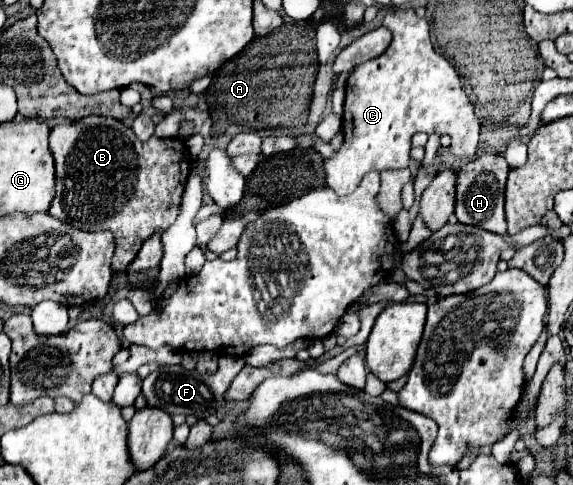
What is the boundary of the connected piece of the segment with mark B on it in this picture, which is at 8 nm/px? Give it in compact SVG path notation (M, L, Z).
M88 116L72 124L58 124L50 132L50 152L56 162L56 196L50 204L50 214L80 230L110 230L116 238L112 270L126 270L136 258L142 242L152 234L164 232L178 216L182 192L188 180L192 156L180 138L152 136L140 142L130 126L114 118Z

